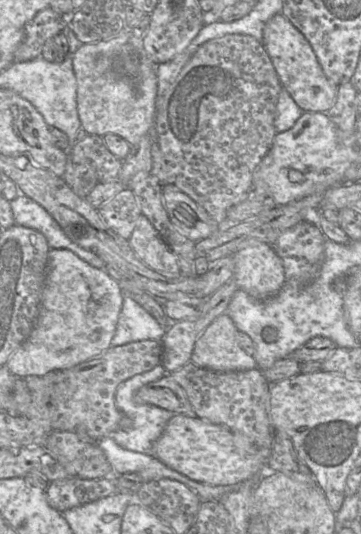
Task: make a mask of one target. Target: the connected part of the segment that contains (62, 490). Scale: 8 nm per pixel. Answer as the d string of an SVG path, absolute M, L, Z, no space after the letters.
M73 476L50 482L45 494L48 504L55 510L64 511L90 503L120 492L117 477L109 476L101 479L86 479Z

